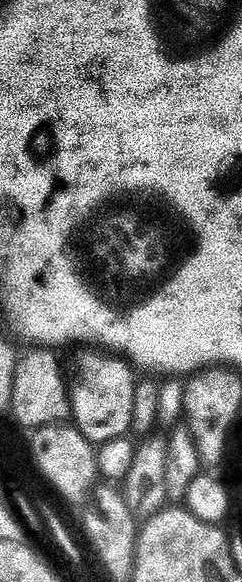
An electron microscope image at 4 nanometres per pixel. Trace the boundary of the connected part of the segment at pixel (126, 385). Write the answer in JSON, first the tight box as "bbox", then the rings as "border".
{"bbox":[71,351,138,445],"border":[[[93,351],[90,355],[82,357],[81,376],[77,379],[77,388],[74,386],[71,391],[72,422],[75,424],[77,430],[83,433],[85,440],[94,445],[100,445],[107,441],[115,441],[116,439],[124,439],[130,434],[129,429],[134,426],[132,407],[138,384],[138,380],[136,378],[133,379],[134,368],[124,358],[118,357],[113,353],[97,351]]]}

